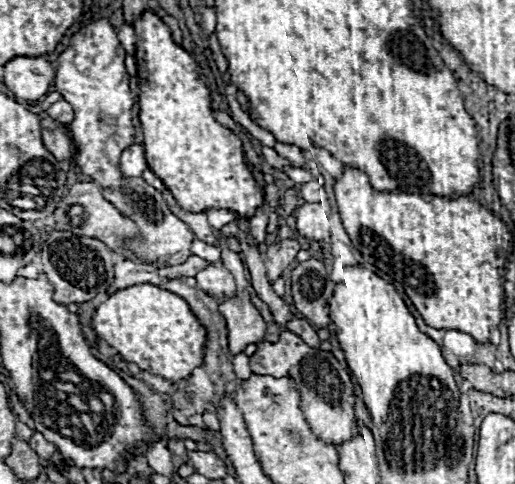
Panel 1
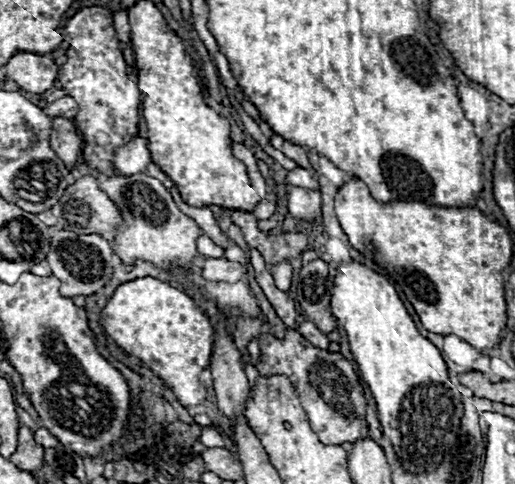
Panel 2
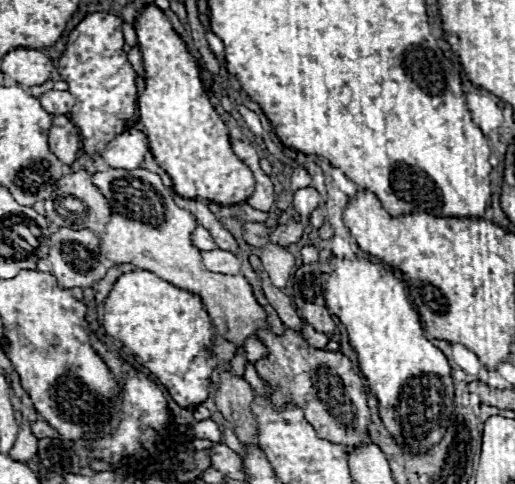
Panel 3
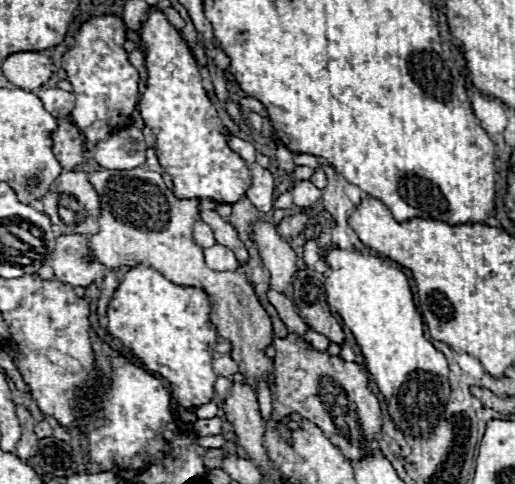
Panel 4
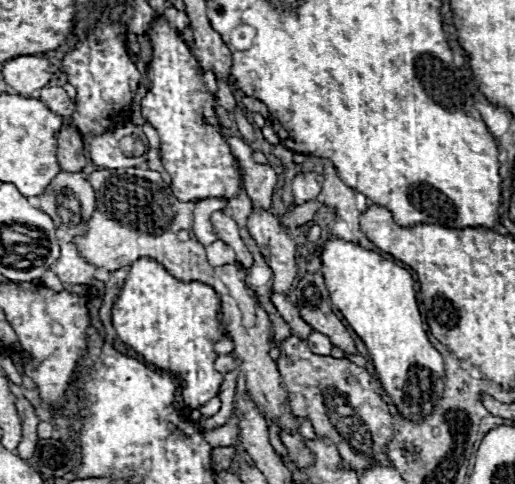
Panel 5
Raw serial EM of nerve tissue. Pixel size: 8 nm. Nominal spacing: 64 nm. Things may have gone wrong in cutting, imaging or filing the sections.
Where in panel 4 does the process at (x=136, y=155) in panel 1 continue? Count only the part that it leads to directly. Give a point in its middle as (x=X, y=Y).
(x=109, y=153)

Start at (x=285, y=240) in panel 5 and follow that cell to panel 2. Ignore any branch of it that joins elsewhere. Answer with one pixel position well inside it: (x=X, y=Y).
(x=282, y=272)

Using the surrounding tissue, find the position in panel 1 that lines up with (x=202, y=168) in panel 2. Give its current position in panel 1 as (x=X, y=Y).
(x=199, y=172)

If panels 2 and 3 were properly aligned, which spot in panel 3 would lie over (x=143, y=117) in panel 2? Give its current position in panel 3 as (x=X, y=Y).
(x=138, y=113)

